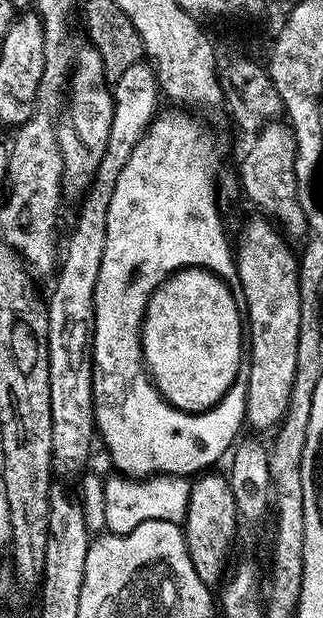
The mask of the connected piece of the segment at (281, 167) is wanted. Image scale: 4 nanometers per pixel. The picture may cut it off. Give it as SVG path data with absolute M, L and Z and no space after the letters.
M273 121L255 132L254 139L256 144L245 153L240 163L239 186L254 206L261 207L265 216L275 220L289 240L303 240L307 233L307 221L296 196L299 191L295 177L295 133L287 122Z

